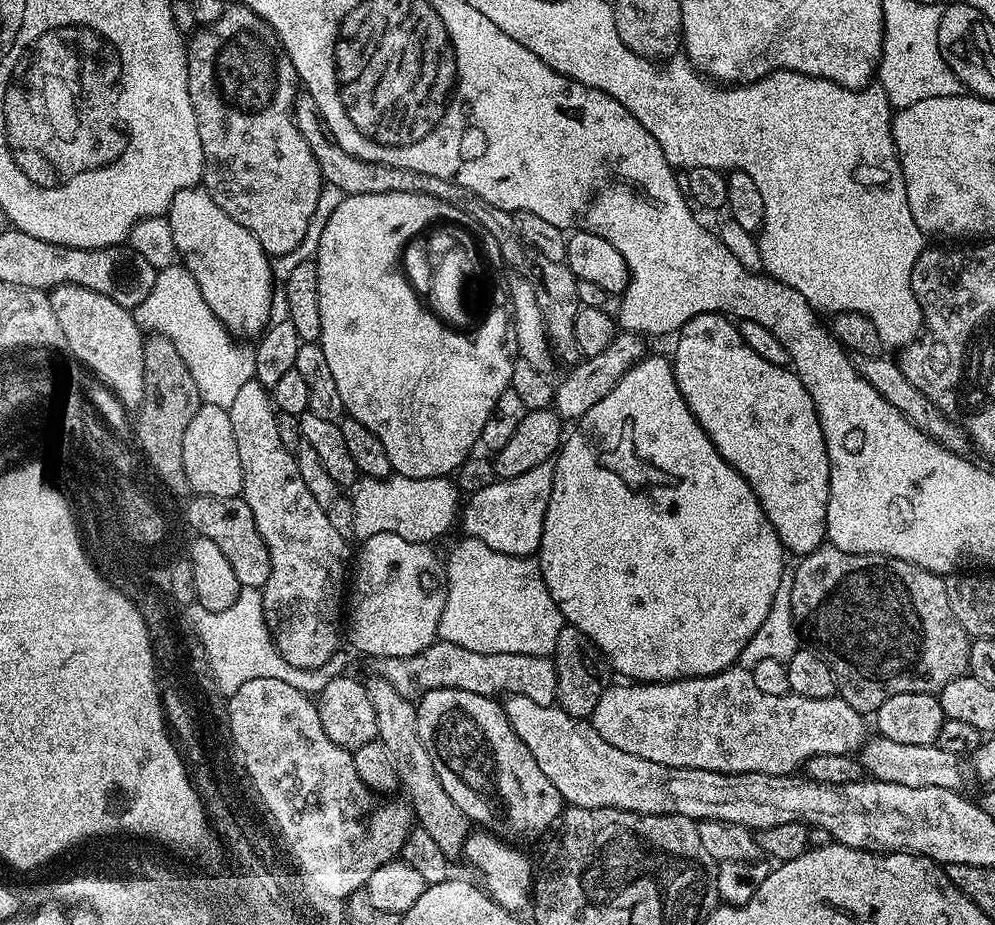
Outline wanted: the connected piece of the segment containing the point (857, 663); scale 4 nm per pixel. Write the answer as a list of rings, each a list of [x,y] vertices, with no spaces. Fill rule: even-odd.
[[[823,543],[808,556],[799,557],[792,577],[792,613],[811,647],[824,653],[836,679],[839,699],[861,714],[872,714],[886,698],[907,692],[940,693],[946,682],[968,672],[968,632],[954,618],[946,598],[944,576],[889,556],[863,556]]]

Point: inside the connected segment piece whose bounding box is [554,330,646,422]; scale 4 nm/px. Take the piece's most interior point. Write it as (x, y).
(588, 381)

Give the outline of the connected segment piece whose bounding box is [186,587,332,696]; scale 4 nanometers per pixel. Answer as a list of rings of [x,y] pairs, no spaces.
[[[241,588],[233,606],[224,614],[208,614],[206,607],[194,602],[188,606],[186,617],[196,622],[206,640],[208,652],[216,668],[215,681],[219,692],[224,696],[232,695],[243,683],[250,682],[253,678],[279,678],[296,690],[316,696],[325,689],[332,677],[330,672],[323,669],[299,669],[290,666],[282,658],[265,622],[263,591],[259,588]]]

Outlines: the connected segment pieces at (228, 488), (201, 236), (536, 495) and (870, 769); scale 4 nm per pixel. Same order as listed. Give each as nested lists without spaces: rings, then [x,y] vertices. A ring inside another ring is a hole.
[[[205,403],[197,408],[194,418],[190,418],[190,426],[186,426],[186,434],[182,434],[182,466],[186,466],[188,487],[197,496],[230,498],[243,493],[242,462],[238,458],[238,446],[234,443],[234,429],[230,426],[227,408]]]
[[[203,186],[178,190],[166,213],[179,263],[202,290],[206,306],[237,338],[256,338],[268,327],[272,316],[274,264],[262,250],[258,238],[244,224],[234,222]]]
[[[547,460],[534,466],[534,470],[526,470],[526,474],[518,474],[518,478],[509,480],[497,478],[492,485],[471,493],[467,497],[468,505],[465,508],[463,505],[462,508],[463,535],[473,540],[486,542],[486,546],[490,546],[490,550],[498,550],[502,554],[531,557],[533,554],[539,553],[542,542],[542,526],[546,522],[546,506],[550,506],[550,490],[554,490],[555,469],[555,463],[552,460]]]
[[[879,734],[873,737],[873,740],[872,737],[865,739],[858,752],[858,759],[871,779],[894,782],[898,786],[938,786],[955,792],[963,789],[966,764],[961,757],[947,753],[937,744],[906,746],[903,742],[890,742],[890,738]]]

